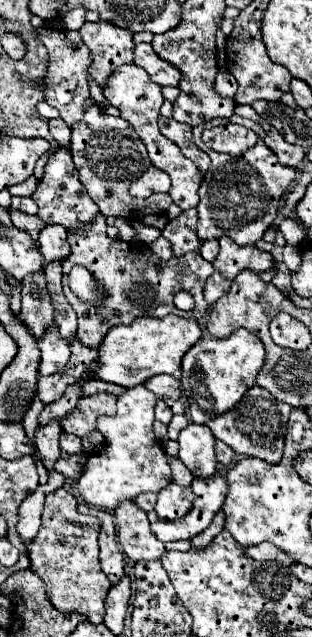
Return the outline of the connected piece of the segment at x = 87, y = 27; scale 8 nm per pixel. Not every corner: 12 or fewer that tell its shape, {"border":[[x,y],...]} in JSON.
{"border":[[99,20],[79,28],[103,86],[107,74],[133,62],[133,34]]}

